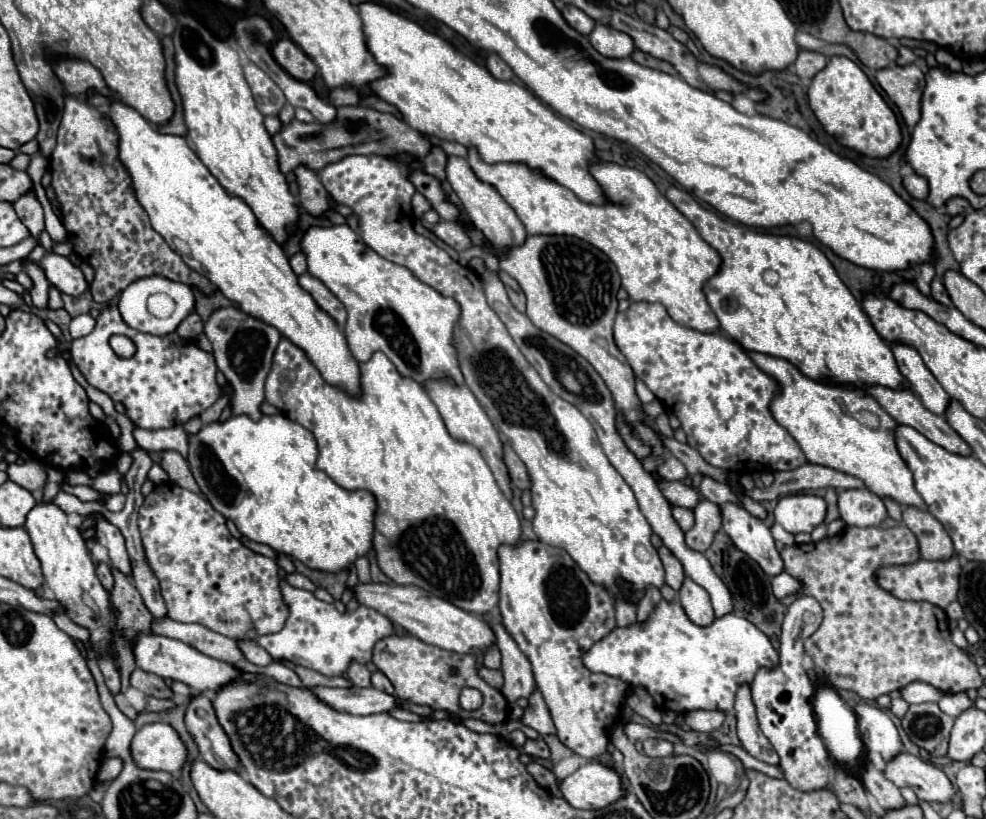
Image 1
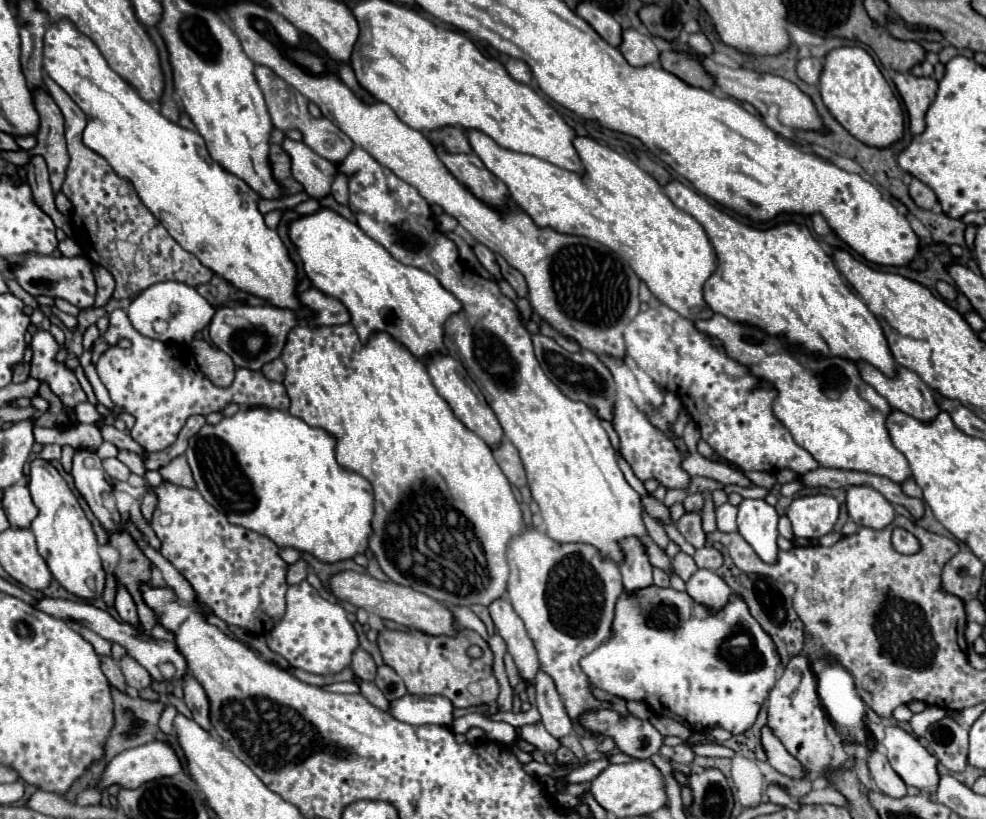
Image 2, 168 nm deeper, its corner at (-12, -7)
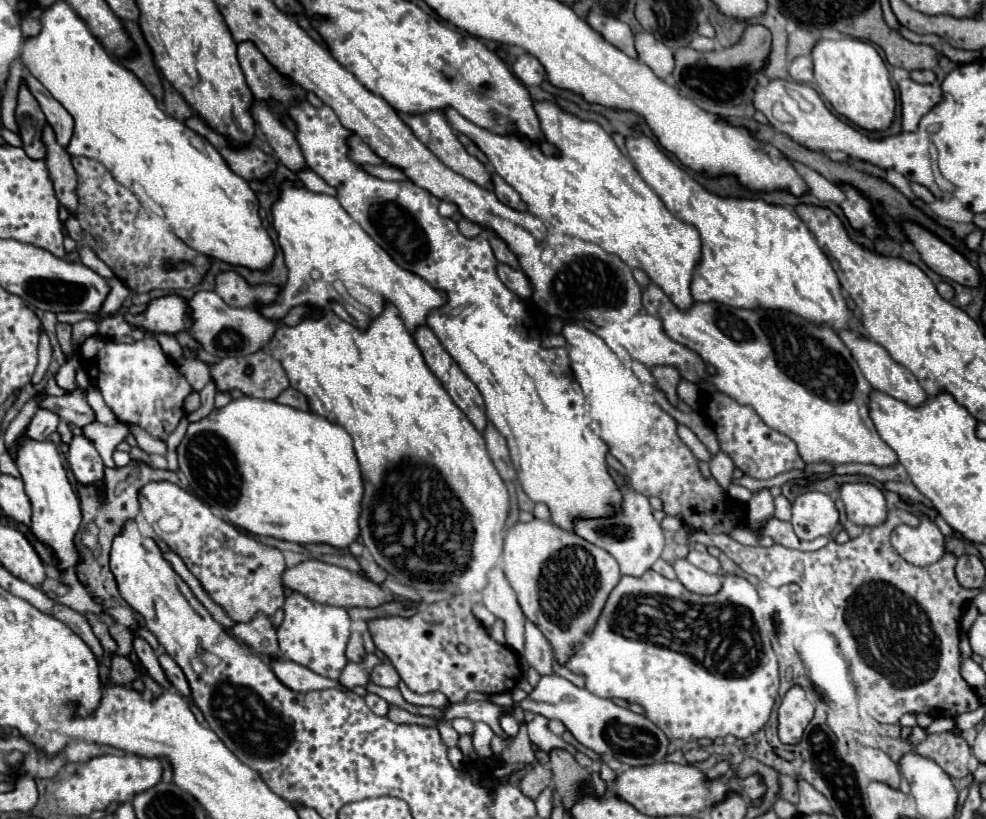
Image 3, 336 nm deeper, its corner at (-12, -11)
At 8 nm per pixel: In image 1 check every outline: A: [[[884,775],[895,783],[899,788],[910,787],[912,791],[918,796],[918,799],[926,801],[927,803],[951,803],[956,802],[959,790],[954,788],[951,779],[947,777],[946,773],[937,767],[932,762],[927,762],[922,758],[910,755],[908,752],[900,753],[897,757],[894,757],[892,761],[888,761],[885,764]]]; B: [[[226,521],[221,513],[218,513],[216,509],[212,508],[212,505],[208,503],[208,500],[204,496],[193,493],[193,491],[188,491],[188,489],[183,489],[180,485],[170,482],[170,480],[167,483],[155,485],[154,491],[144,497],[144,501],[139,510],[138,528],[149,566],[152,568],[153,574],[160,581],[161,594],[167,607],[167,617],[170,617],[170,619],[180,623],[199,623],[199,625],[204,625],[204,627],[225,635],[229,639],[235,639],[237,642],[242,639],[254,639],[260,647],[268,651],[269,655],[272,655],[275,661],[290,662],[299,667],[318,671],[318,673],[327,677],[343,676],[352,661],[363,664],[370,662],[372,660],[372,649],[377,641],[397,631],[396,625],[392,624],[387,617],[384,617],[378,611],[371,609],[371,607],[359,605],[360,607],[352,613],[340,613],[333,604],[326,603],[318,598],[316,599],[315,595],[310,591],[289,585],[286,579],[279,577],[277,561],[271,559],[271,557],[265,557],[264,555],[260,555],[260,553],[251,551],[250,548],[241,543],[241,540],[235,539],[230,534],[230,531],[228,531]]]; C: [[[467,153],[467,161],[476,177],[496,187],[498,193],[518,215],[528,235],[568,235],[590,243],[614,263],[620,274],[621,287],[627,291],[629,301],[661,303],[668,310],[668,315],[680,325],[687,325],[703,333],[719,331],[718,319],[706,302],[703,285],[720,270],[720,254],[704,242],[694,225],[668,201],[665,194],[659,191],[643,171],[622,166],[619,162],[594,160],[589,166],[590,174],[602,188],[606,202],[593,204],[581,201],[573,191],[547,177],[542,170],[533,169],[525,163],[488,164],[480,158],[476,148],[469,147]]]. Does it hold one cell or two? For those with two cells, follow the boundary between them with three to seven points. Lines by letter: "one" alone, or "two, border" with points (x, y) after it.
A: one
B: two, border (281, 579), (281, 599), (288, 611), (283, 625), (276, 632), (260, 634), (254, 639)
C: one

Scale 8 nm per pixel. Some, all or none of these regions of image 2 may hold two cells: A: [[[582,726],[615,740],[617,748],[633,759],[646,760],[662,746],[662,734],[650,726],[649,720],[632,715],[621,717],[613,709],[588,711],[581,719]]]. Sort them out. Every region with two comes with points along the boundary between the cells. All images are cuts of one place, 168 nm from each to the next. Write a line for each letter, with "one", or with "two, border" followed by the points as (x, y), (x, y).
A: one

